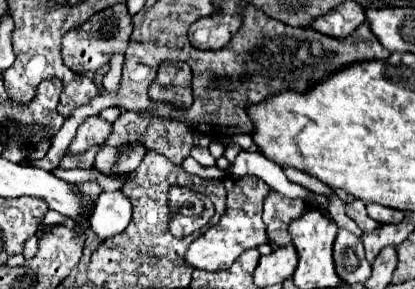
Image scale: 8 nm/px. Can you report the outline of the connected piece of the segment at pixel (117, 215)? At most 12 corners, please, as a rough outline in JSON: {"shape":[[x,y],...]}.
{"shape":[[122,191],[100,193],[92,231],[100,241],[128,227],[132,203]]}

